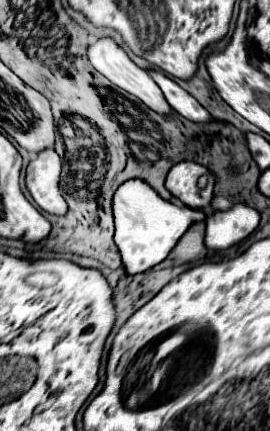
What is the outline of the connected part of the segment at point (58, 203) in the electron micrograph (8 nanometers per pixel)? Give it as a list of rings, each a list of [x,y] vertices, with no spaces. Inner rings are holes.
[[[53,148],[39,152],[27,166],[27,190],[35,204],[49,214],[67,214],[67,202],[59,192],[59,178],[59,156]]]

